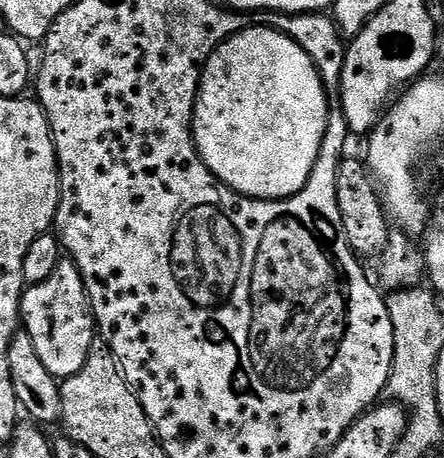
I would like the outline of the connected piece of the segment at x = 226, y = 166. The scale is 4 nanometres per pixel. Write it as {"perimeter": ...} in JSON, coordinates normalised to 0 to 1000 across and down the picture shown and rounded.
{"perimeter":[[[565,52],[518,79],[511,87],[502,87],[475,114],[475,122],[459,140],[455,170],[448,177],[446,214],[439,218],[437,258],[432,262],[432,303],[457,358],[514,410],[572,437],[642,437],[660,424],[673,421],[689,406],[696,380],[712,358],[712,345],[721,336],[723,310],[730,306],[736,279],[739,210],[727,172],[685,105],[673,94],[660,92],[646,76],[592,55]]]}

